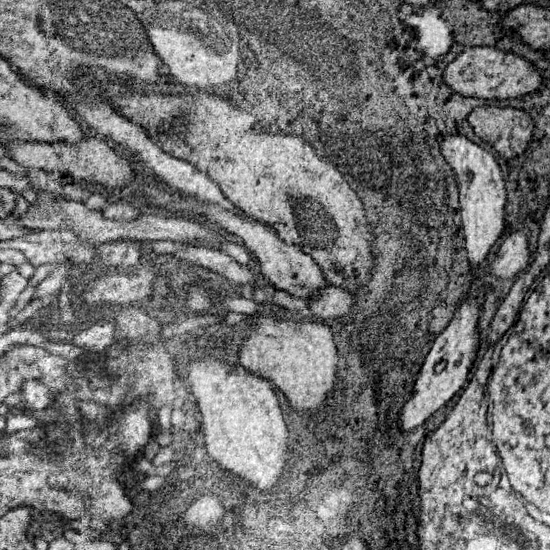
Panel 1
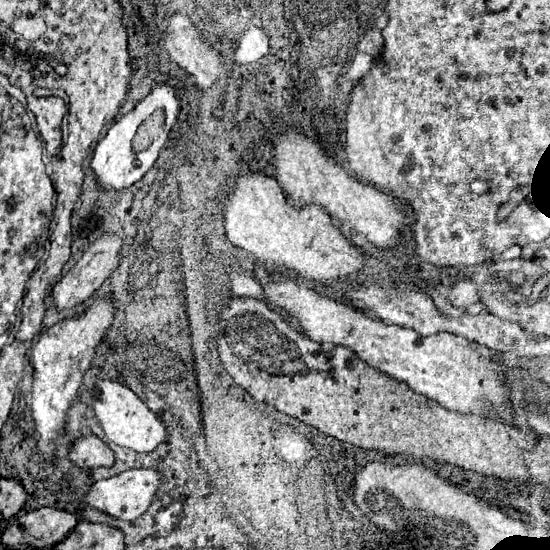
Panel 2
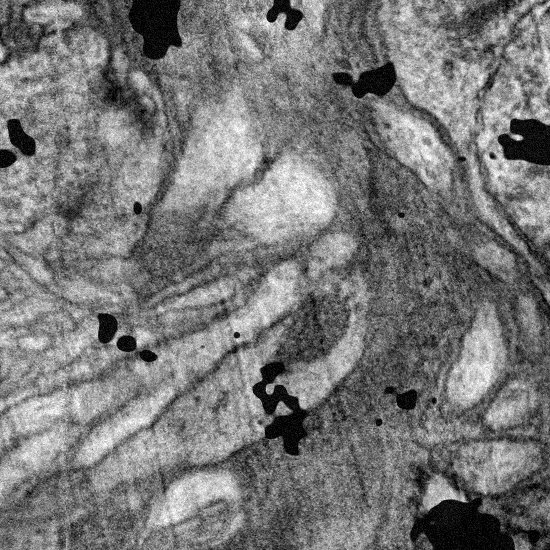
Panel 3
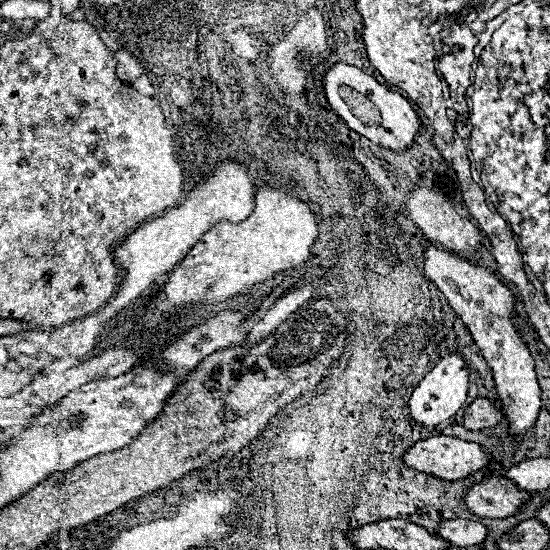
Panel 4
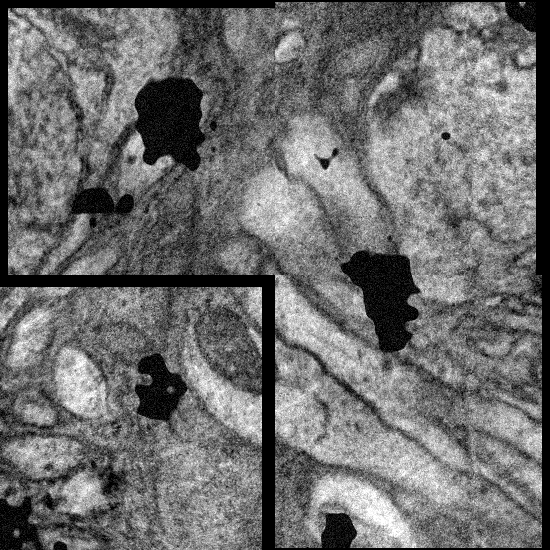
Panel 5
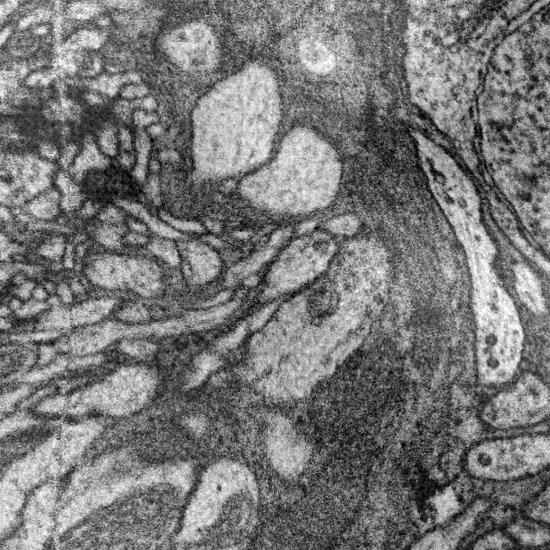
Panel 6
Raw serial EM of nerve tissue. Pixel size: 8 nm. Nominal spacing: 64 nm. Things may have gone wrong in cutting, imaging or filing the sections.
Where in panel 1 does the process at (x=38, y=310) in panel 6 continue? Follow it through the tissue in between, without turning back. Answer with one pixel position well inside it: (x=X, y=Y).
(x=11, y=255)

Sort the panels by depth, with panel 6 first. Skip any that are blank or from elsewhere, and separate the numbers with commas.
6, 1, 3, 5, 2, 4

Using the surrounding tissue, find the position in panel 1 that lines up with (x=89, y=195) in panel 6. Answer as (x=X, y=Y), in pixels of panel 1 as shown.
(x=91, y=372)

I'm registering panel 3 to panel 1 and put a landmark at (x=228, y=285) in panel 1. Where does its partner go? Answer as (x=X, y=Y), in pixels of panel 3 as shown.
(x=227, y=265)

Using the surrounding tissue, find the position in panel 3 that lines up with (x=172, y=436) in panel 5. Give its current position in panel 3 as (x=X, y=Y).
(x=369, y=417)

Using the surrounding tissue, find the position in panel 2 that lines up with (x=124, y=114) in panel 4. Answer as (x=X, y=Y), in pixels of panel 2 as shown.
(x=386, y=86)

